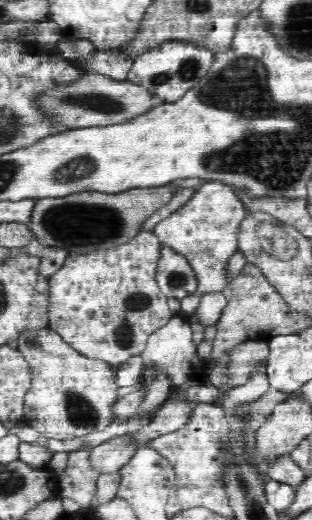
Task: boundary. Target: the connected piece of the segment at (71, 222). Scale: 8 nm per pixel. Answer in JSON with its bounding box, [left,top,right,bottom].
[29,184,177,251]

